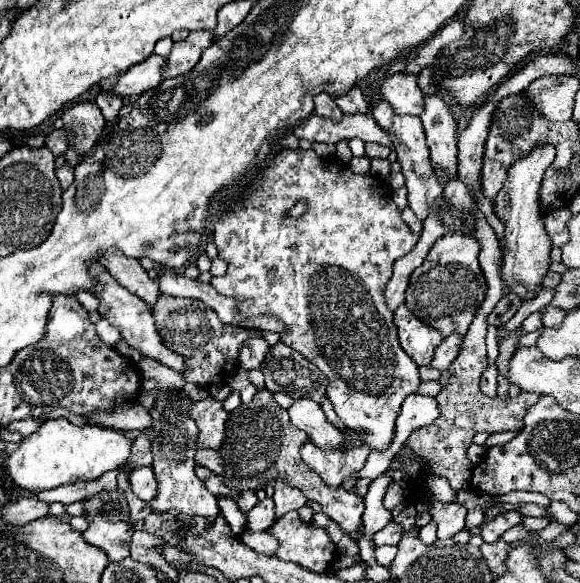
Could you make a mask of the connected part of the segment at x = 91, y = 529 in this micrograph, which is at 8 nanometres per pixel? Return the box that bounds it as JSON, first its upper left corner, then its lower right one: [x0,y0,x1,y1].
[82,488,132,560]

